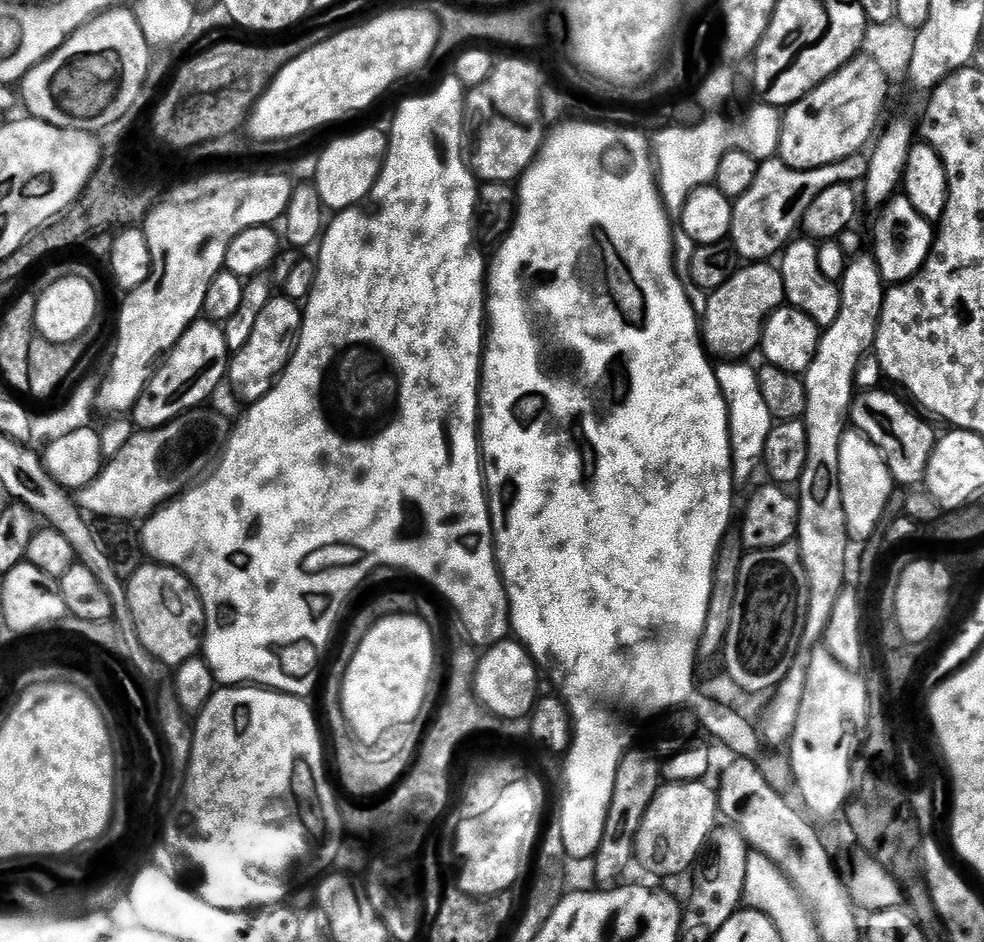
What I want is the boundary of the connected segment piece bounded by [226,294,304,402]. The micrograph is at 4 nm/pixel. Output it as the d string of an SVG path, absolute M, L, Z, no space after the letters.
M276 294L266 302L262 314L258 314L254 322L254 330L250 333L246 346L231 353L228 362L226 380L229 385L232 383L238 399L244 400L243 402L255 402L261 400L274 387L285 366L290 362L292 349L300 339L300 327L303 321L301 305L290 297Z

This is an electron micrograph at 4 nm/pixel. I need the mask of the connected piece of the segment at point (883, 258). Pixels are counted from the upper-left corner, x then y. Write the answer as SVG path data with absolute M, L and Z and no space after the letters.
M903 194L893 196L877 212L880 213L876 216L872 236L870 232L871 255L876 257L876 265L885 285L902 284L916 275L926 262L934 239L933 225L926 218L922 218L918 210L914 210L908 197Z

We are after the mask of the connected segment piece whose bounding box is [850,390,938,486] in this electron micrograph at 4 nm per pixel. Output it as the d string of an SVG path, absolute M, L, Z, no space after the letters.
M864 390L853 399L850 413L851 427L855 429L855 431L862 433L866 438L870 438L870 442L874 442L874 446L878 446L878 450L886 458L890 474L897 485L919 485L924 479L925 470L928 469L930 454L936 448L936 441L938 439L937 433L932 433L931 426L928 425L926 421L919 420L894 393L884 391L885 390Z

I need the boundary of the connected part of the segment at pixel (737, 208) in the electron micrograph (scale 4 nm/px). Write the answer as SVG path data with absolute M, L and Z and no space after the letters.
M864 154L842 158L842 162L830 162L830 166L810 170L791 168L778 158L763 161L758 178L754 178L754 186L750 186L750 190L739 196L732 206L730 242L741 261L768 262L779 257L789 241L797 235L806 210L810 210L810 202L814 202L822 190L835 184L859 185L867 174L868 156Z

